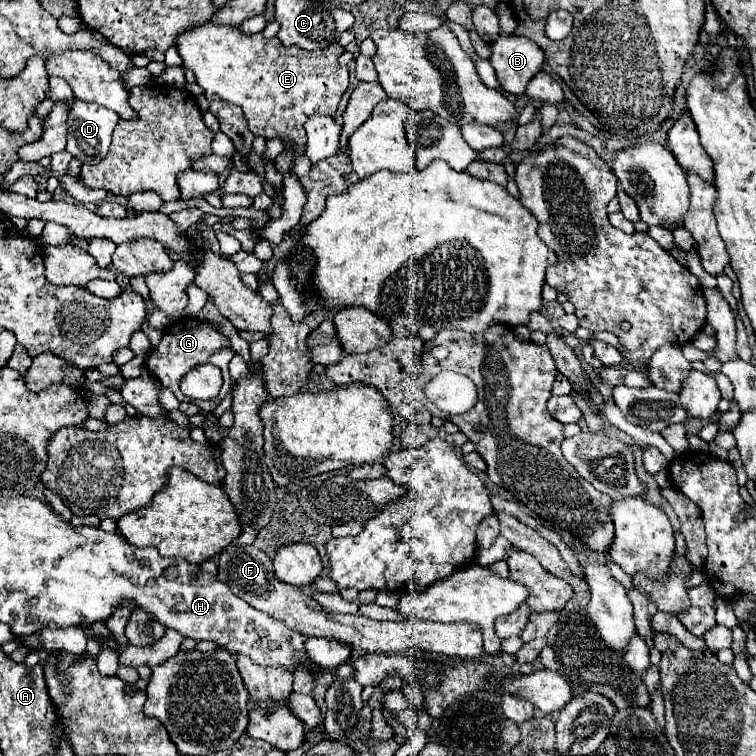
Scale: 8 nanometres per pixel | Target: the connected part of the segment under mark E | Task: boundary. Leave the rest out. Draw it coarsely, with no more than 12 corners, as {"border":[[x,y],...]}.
{"border":[[211,22],[177,48],[207,100],[249,130],[293,142],[349,88],[339,44],[307,52]]}

